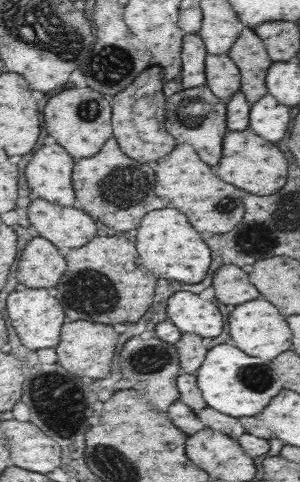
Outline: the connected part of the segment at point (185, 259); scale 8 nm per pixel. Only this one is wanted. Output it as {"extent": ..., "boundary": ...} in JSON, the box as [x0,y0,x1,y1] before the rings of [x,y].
{"extent":[136,208,210,284],"boundary":[[[164,208],[146,214],[138,226],[136,248],[142,258],[142,264],[160,278],[198,284],[210,268],[208,246],[202,242],[200,234],[190,226],[188,218],[176,208]]]}

